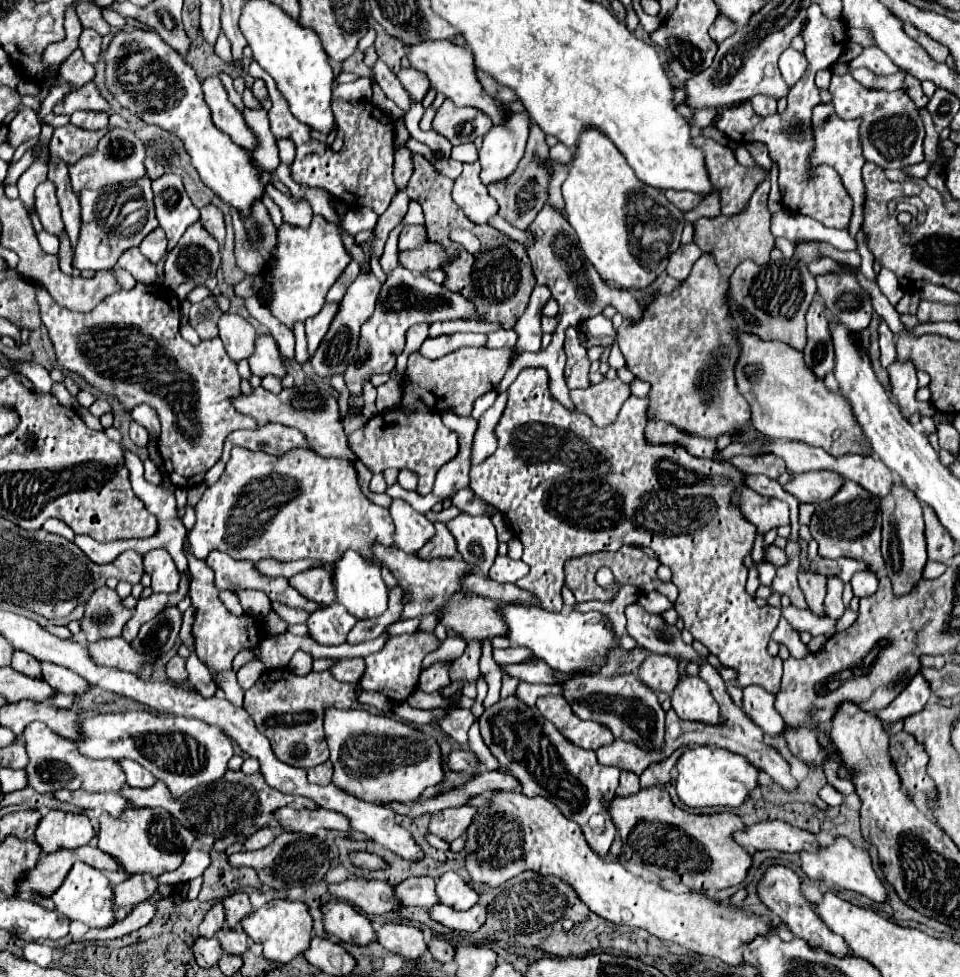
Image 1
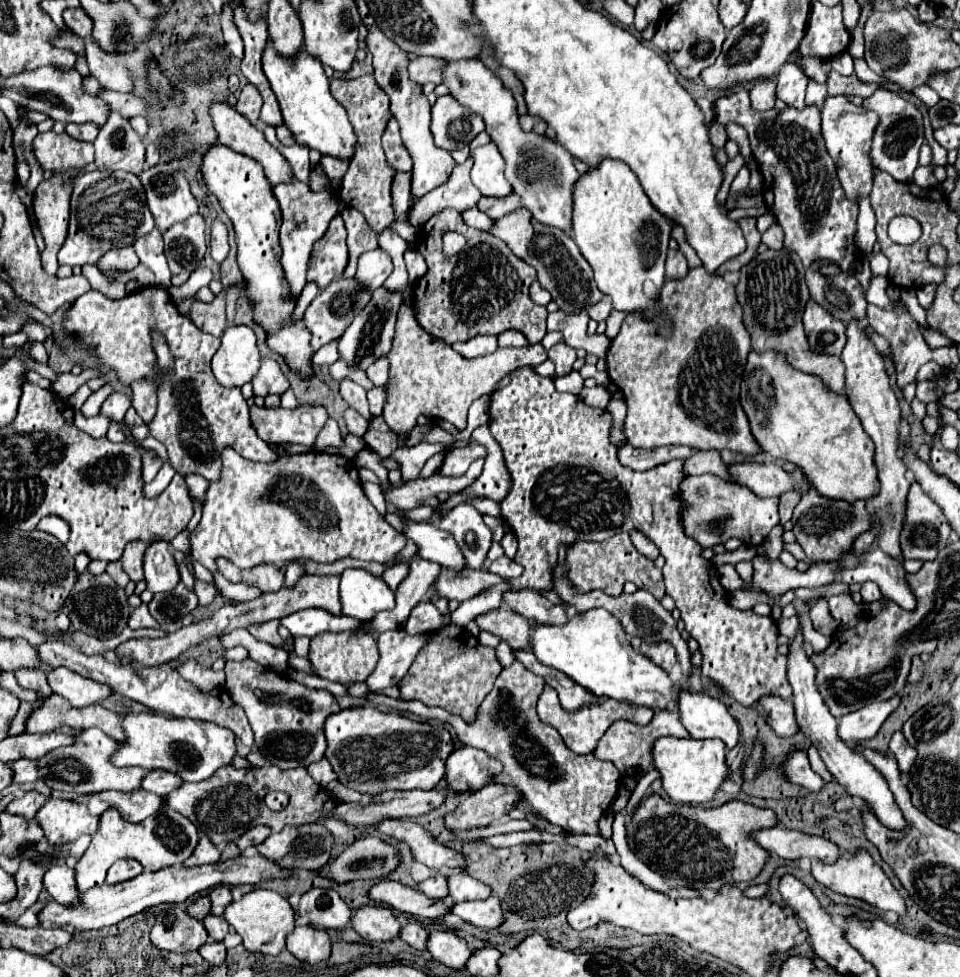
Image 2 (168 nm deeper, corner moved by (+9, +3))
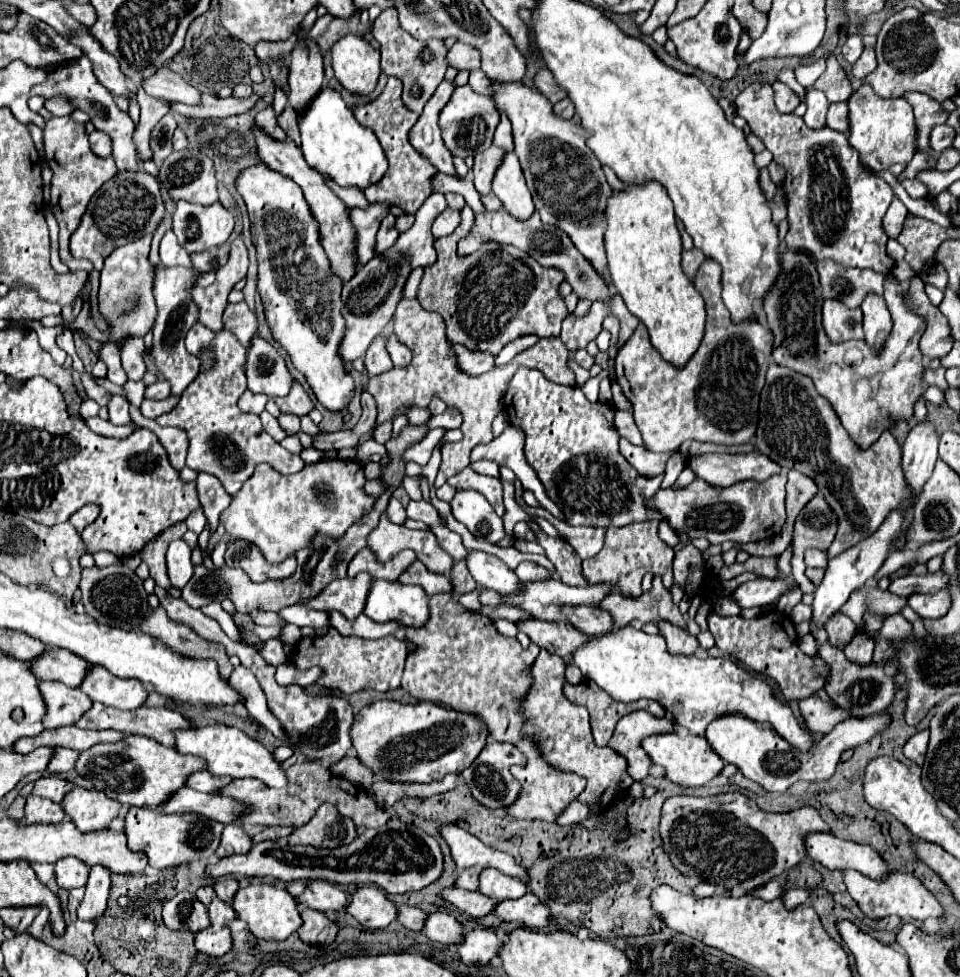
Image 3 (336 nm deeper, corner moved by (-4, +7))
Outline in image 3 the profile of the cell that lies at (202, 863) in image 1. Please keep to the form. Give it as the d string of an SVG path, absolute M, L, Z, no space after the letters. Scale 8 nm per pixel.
M231 823L225 825L221 845L217 849L217 857L229 857L237 853L247 853L251 849L251 837L243 831L243 825Z

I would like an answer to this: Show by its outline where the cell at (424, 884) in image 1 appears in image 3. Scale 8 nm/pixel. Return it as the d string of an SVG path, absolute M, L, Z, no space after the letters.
M479 867L463 869L461 875L459 875L459 879L457 879L457 887L467 889L467 891L477 891L479 889L479 873L481 873Z

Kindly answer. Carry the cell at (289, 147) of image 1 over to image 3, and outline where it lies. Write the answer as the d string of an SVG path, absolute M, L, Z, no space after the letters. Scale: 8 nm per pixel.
M285 107L283 109L283 113L281 115L277 115L277 123L279 123L279 127L287 133L287 137L289 139L293 139L295 143L299 141L299 127L297 127L297 113L295 113L295 109L293 107Z

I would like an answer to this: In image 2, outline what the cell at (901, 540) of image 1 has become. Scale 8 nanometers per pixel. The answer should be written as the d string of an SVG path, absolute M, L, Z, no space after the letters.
M852 321L846 327L846 347L842 351L842 363L846 365L846 395L850 397L850 403L856 411L856 415L862 421L864 431L870 435L870 439L876 445L876 469L878 469L878 481L880 489L874 497L870 497L870 505L874 509L874 515L880 521L880 533L878 533L878 545L880 549L894 557L896 561L904 563L902 549L900 549L900 531L906 517L906 495L910 489L910 483L906 479L906 467L898 457L898 421L900 421L900 407L898 401L888 385L888 375L884 369L884 361L876 347L868 341L866 333L862 331L864 323Z

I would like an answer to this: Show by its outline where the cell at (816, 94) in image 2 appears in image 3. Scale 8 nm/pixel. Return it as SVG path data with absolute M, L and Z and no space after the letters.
M833 103L827 113L827 127L847 135L847 103Z

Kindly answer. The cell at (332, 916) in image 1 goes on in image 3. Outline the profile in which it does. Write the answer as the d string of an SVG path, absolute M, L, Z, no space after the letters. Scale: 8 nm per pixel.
M307 881L305 891L297 897L301 907L319 911L337 911L347 905L347 895L333 883L327 881Z

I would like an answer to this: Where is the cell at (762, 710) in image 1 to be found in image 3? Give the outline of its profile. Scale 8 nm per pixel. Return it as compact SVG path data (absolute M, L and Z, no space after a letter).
M807 697L799 701L799 709L807 721L809 731L819 735L827 735L837 723L851 717L845 709L839 709L833 703L821 701L819 697Z

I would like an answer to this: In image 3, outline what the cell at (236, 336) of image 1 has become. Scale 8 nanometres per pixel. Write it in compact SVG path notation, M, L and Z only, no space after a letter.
M255 337L247 355L247 387L253 393L263 393L267 397L287 397L291 379L277 349L265 339Z

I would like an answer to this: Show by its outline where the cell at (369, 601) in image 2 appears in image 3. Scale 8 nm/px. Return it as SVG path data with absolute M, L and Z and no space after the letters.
M375 579L365 615L377 623L395 621L401 627L423 627L429 617L429 597L419 585Z

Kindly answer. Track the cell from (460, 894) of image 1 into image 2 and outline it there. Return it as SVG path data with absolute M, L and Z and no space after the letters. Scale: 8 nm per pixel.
M456 871L454 875L448 877L448 895L460 903L460 901L476 901L476 899L486 899L490 895L490 887L480 883L478 879Z

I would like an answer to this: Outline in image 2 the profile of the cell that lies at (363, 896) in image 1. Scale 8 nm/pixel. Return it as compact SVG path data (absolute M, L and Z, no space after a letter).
M380 881L376 883L370 891L368 897L374 903L382 903L388 905L390 909L404 913L408 917L416 917L416 919L434 919L440 915L446 915L450 911L450 907L436 907L434 899L424 897L420 891L406 887L402 883L396 881Z

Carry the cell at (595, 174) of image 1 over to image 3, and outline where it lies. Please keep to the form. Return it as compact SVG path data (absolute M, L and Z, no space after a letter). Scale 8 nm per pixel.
M651 181L647 185L627 185L625 191L615 191L607 201L607 223L605 245L613 285L621 293L627 309L649 329L651 345L659 351L659 355L667 363L683 369L683 365L687 365L687 361L701 345L707 313L701 293L697 293L693 281L687 279L681 269L681 237L675 223L671 199L657 181Z

